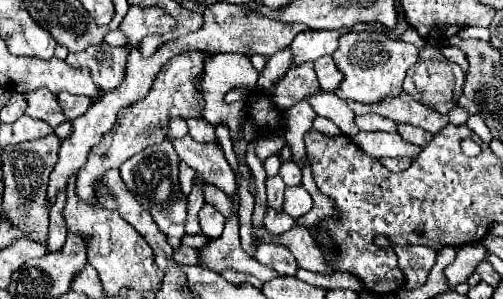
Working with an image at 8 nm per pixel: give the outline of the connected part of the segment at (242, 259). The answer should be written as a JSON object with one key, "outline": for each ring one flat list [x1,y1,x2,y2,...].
{"outline":[[233,195,233,211,225,221,225,231,219,239,209,241,207,247,197,249,199,259,203,259,203,267,209,271,221,273,225,269,235,269,243,273,251,273,263,283,271,281,273,277,279,277,277,271,273,271,267,265,261,265,255,257,247,255,239,243,239,217,237,217,237,207,239,207,239,197]]}

